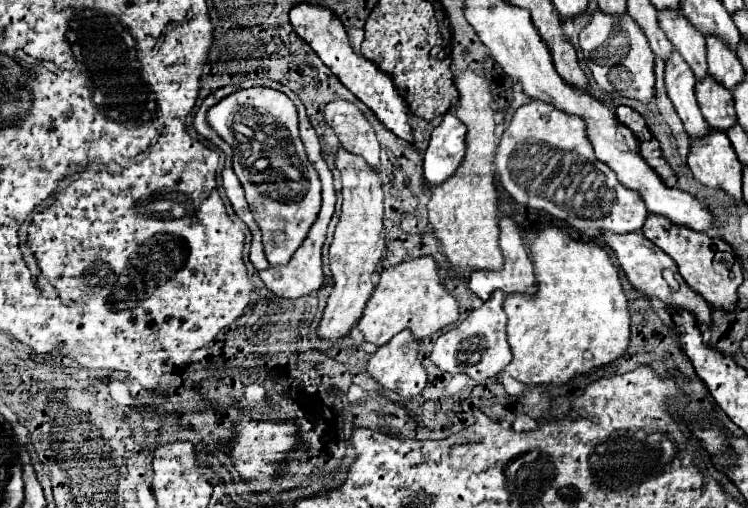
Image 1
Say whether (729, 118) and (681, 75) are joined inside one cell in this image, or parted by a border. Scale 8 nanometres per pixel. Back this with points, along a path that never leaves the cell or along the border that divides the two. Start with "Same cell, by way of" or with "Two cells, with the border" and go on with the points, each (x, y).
Two cells, with the border (697, 80), (695, 86), (695, 96), (698, 100), (705, 122), (709, 125), (709, 128)

